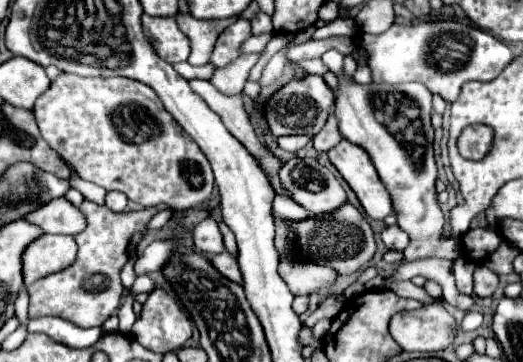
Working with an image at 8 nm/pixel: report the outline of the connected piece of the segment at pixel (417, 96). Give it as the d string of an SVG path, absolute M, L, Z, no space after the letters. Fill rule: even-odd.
M328 50L324 54L324 64L340 78L334 114L340 120L342 136L362 146L370 154L380 180L390 192L398 226L410 236L410 244L404 250L404 262L414 262L422 258L462 258L460 240L444 236L446 216L438 206L434 190L436 162L432 148L434 130L430 124L432 94L426 90L426 86L418 82L396 86L360 86L354 80L342 76L342 60L344 56L338 50Z

